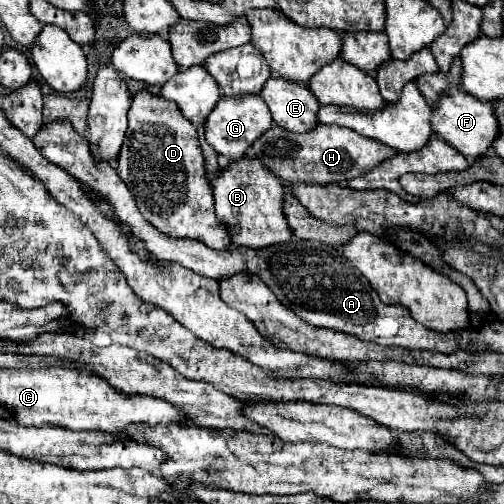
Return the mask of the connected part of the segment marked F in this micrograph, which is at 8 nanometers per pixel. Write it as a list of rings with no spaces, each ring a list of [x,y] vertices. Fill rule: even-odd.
[[[449,89],[441,95],[435,113],[433,113],[435,133],[451,143],[459,153],[463,153],[469,161],[477,161],[489,153],[493,141],[499,137],[499,121],[495,119],[495,111],[491,103],[483,103],[461,89]]]

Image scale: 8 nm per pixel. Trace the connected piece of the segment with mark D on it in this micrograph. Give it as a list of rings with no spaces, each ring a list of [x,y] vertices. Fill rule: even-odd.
[[[149,87],[137,89],[127,117],[129,129],[119,153],[117,173],[135,197],[143,217],[171,237],[197,239],[211,249],[229,249],[231,239],[215,217],[213,189],[205,173],[205,161],[193,123],[183,117],[179,105]]]

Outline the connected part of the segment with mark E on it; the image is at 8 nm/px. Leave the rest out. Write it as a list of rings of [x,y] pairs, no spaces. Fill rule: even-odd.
[[[271,77],[263,87],[261,97],[273,113],[273,121],[293,133],[307,133],[319,125],[319,101],[305,85],[291,85]]]

